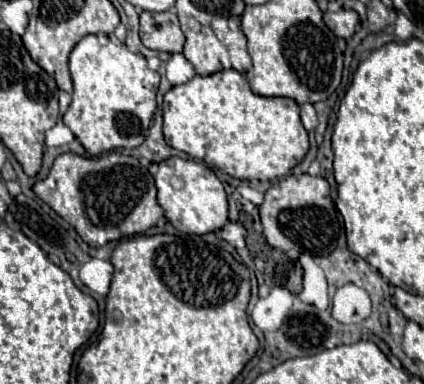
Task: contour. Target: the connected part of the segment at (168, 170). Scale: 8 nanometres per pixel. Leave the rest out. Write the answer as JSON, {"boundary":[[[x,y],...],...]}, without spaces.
{"boundary":[[[170,157],[158,163],[156,173],[158,203],[164,209],[164,215],[178,231],[192,235],[206,235],[218,231],[228,221],[228,199],[220,179],[214,171],[202,161]]]}

